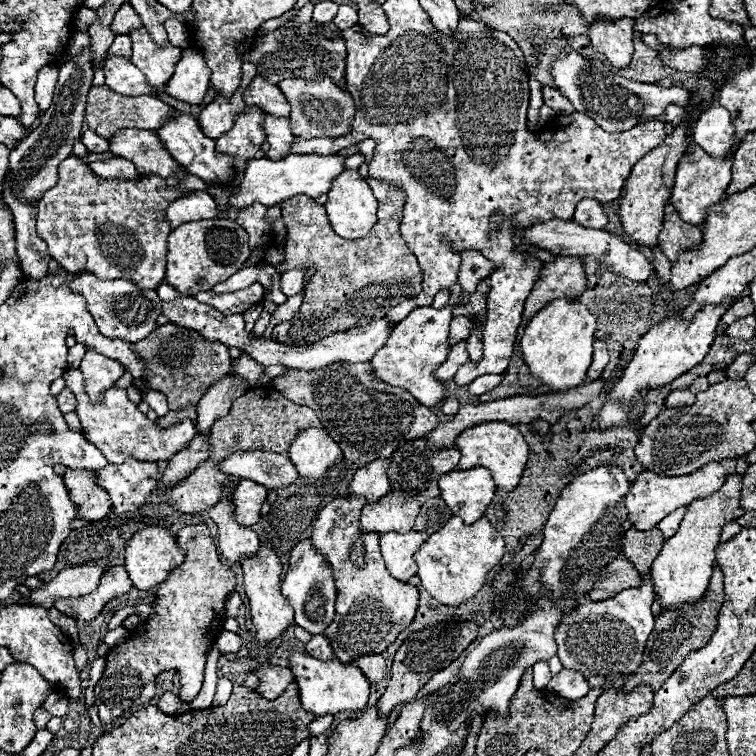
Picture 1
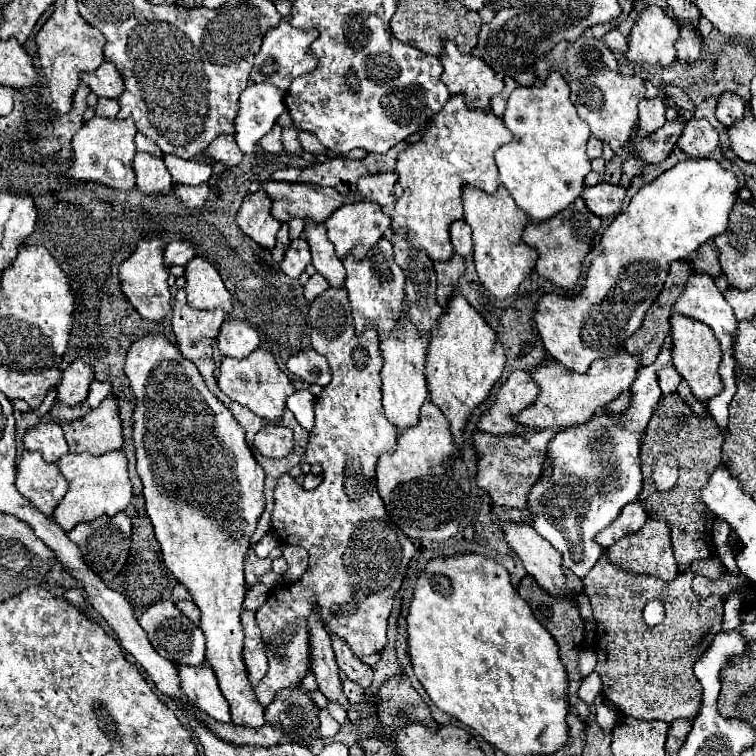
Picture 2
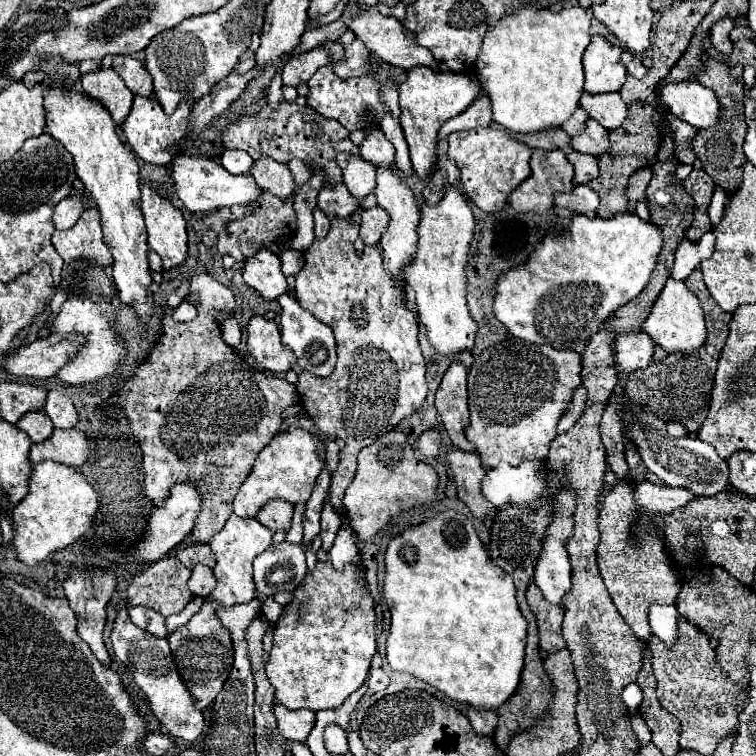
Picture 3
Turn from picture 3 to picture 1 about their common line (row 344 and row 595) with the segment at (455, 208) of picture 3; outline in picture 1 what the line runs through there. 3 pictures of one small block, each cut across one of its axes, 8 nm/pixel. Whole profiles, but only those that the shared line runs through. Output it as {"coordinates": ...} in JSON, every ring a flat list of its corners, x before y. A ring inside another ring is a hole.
{"coordinates":[[452,516,418,548,414,560,418,564,422,586,430,592,430,596,446,606,456,606,472,598,484,586,488,570,500,562,504,548,504,538,490,526,486,516,474,524,464,524,458,516]]}

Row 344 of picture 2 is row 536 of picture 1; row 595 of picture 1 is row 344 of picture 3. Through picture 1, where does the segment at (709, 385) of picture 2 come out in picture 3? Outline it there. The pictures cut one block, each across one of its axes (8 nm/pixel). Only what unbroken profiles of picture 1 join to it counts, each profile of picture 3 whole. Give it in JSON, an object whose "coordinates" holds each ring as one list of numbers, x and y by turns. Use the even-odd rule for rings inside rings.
{"coordinates":[[670,278,662,288,642,330,652,338,654,344,664,348,666,352,696,352,706,342,704,312,698,304,698,298,686,288,684,282,676,282,674,278]]}

